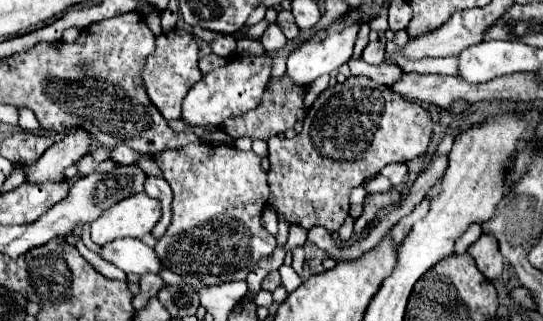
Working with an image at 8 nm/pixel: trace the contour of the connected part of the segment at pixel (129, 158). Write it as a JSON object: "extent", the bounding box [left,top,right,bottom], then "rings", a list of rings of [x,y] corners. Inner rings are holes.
{"extent":[110,145,153,165],"rings":[[[117,145],[117,147],[111,151],[110,158],[117,164],[129,165],[139,159],[153,159],[153,156],[141,155],[127,147],[127,145]]]}

